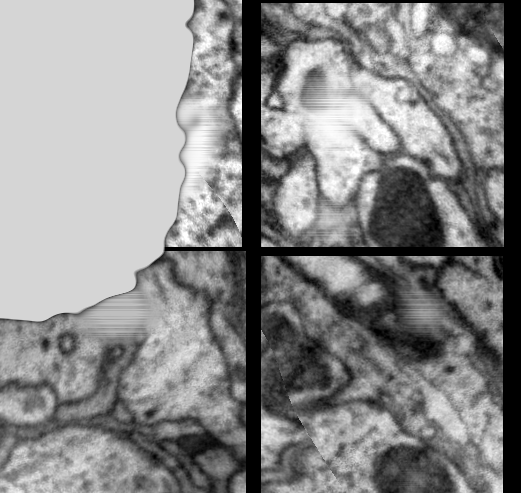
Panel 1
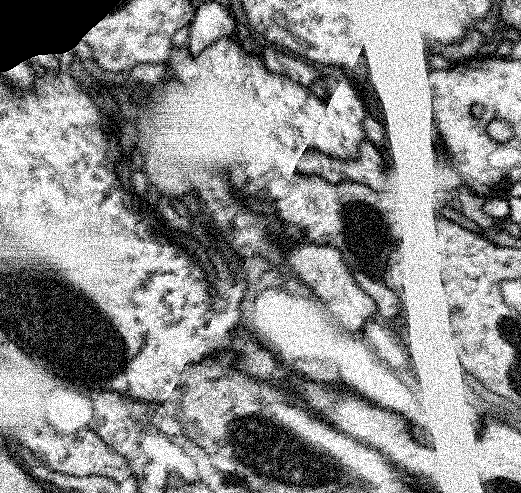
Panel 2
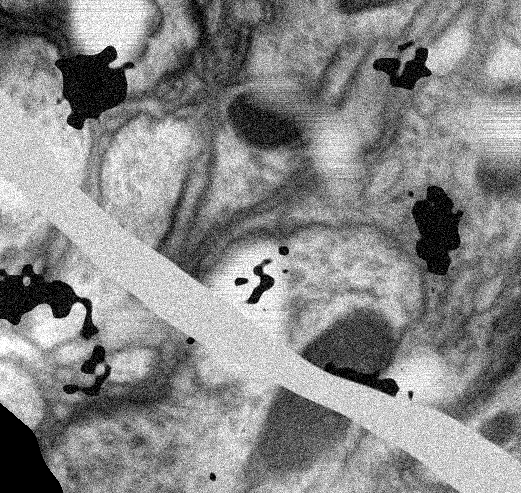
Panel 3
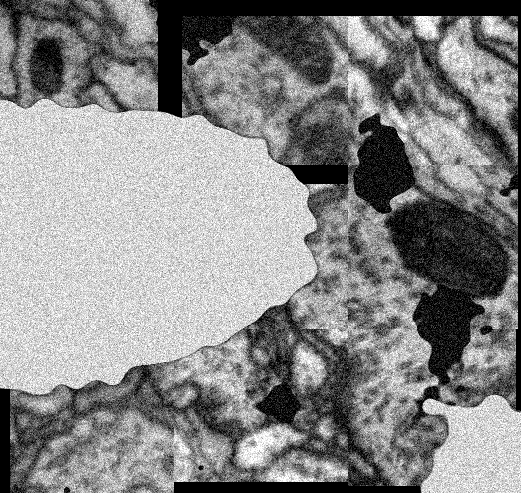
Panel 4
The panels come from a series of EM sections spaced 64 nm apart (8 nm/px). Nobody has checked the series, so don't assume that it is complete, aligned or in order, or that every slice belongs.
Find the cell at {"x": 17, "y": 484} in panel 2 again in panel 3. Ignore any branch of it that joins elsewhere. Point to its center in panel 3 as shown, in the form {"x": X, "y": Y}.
{"x": 515, "y": 403}

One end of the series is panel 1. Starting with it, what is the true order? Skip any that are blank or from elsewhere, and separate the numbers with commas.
1, 4, 3, 2

